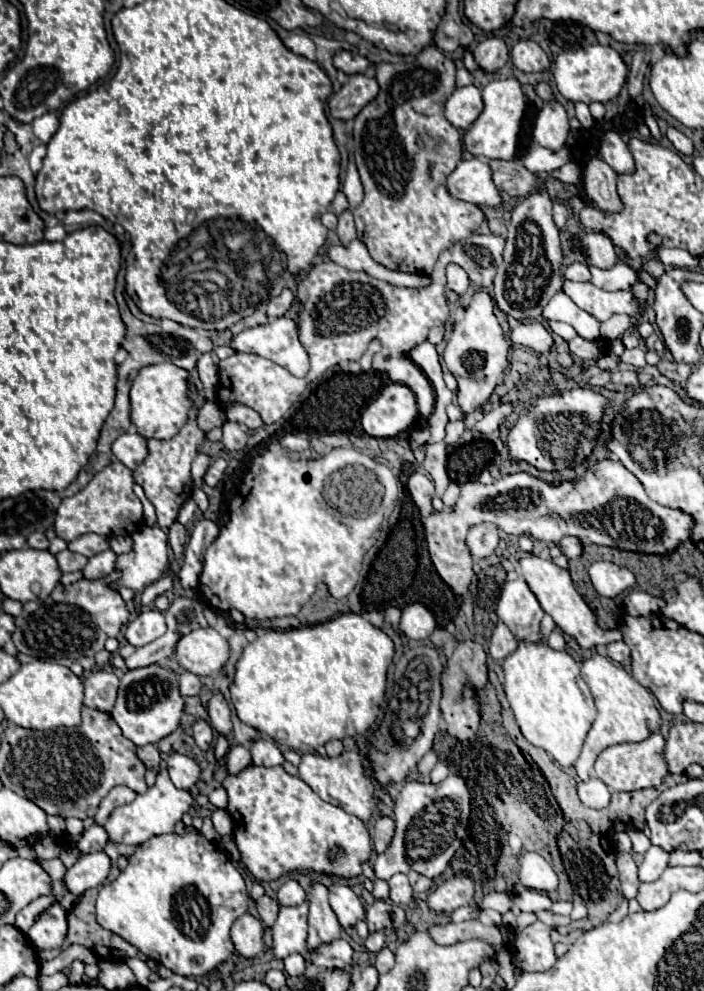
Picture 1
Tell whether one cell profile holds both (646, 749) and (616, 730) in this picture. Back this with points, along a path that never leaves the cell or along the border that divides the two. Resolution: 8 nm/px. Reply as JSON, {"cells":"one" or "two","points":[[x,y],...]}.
{"cells":"two","points":[[593,776],[596,759],[605,748],[615,744],[641,742],[641,740],[645,740],[653,732],[659,731]]}

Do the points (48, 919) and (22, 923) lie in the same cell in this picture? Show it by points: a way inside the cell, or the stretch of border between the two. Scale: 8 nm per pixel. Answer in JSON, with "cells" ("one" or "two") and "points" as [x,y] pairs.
{"cells":"two","points":[[24,933],[35,923],[37,916],[39,916],[39,914],[41,914],[43,910],[46,910],[51,904],[54,904],[56,901]]}

